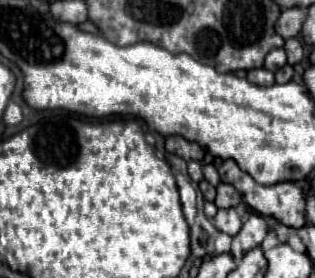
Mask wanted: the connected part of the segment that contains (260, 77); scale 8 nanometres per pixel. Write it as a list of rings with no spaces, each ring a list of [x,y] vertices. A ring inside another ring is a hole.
[[[267,68],[249,70],[249,72],[247,72],[247,80],[253,82],[253,84],[259,84],[259,86],[271,86],[271,84],[275,84],[275,76],[273,76],[273,72],[267,70]]]

